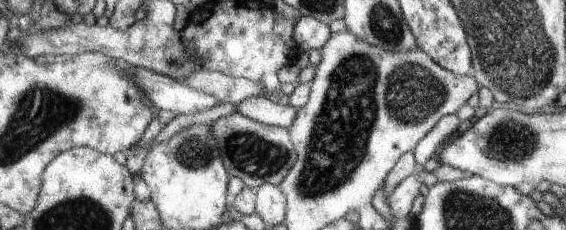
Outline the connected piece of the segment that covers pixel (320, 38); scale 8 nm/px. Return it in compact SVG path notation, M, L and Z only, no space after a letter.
M301 16L295 27L294 39L298 43L299 51L308 53L314 49L322 49L332 37L332 33L327 23L313 17Z

